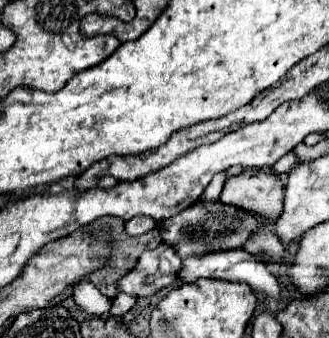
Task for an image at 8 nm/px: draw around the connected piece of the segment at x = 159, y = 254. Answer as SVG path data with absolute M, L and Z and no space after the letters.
M160 244L156 250L146 250L140 254L136 266L126 272L120 280L118 280L118 292L124 292L124 294L130 294L134 298L148 298L148 296L154 296L156 292L160 292L162 288L170 286L176 278L178 278L178 270L182 268L182 262L180 258L176 256L174 248L168 246L168 244Z

